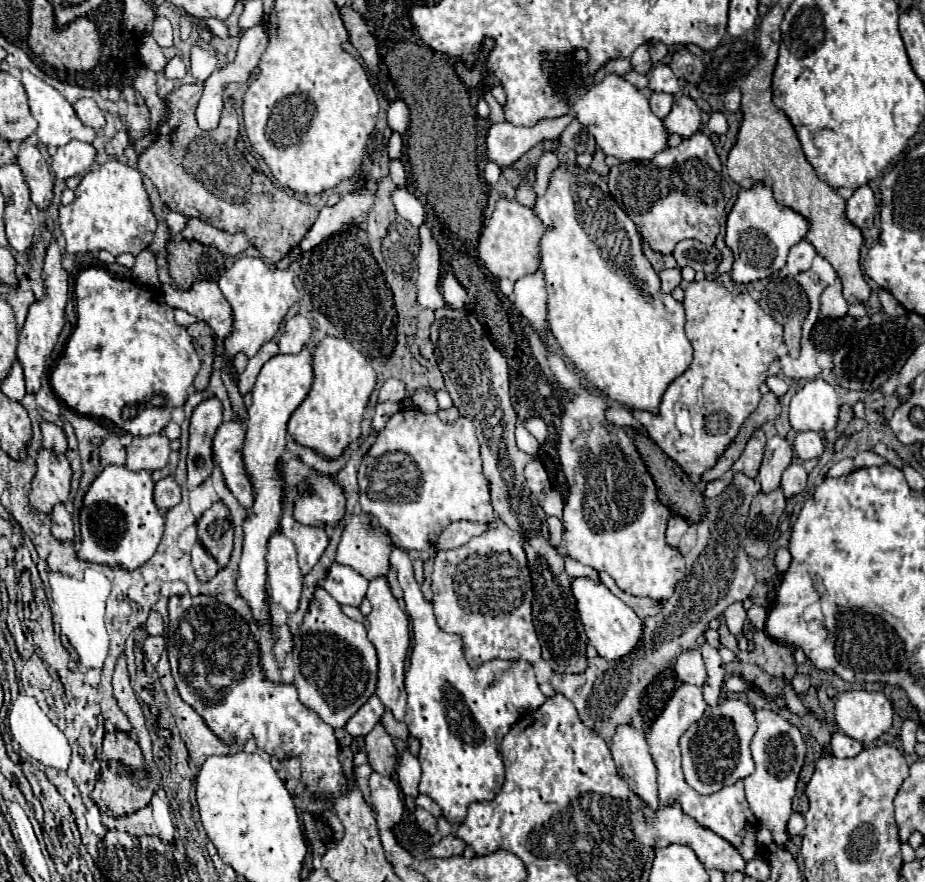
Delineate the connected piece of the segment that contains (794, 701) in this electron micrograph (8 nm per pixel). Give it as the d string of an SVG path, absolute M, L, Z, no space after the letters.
M786 680L786 690L784 690L784 696L786 696L786 704L788 704L788 708L794 712L794 714L806 714L806 708L804 708L804 704L800 702L800 698L798 698L798 694L794 692L794 688L792 688L792 684Z

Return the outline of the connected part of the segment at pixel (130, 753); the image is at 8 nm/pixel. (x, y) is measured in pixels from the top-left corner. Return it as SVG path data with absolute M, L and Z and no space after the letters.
M114 730L104 736L104 748L102 748L102 770L100 778L96 782L96 788L92 792L94 802L106 810L106 814L120 818L126 814L134 814L150 804L152 792L142 788L140 780L144 774L144 758L140 746L130 738L130 734Z

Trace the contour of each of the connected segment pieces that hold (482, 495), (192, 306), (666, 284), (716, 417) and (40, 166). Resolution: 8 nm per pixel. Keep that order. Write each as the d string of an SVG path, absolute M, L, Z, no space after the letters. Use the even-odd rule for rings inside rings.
M402 408L396 412L386 428L378 434L370 452L358 468L360 482L360 506L366 514L390 532L392 540L404 550L428 550L438 542L442 530L458 520L470 522L492 522L494 510L488 492L488 480L482 472L480 446L476 430L470 418L460 416L458 420L442 422L438 414L424 414L416 408Z
M200 280L188 292L176 290L172 286L162 286L162 292L164 302L170 308L182 308L194 314L198 320L206 322L220 340L226 340L232 334L232 306L216 282Z
M672 268L672 270L662 270L660 272L660 280L662 280L662 290L664 292L674 292L676 286L680 286L682 276L680 276L680 268Z
M716 280L692 282L686 288L684 308L686 334L694 346L694 360L690 368L668 386L656 416L638 410L632 414L686 474L702 476L736 438L742 422L756 410L760 384L764 384L768 376L768 366L778 358L776 348L782 342L782 326L774 322L748 292L732 294ZM680 412L688 412L686 422L678 418Z
M22 142L16 150L16 156L18 156L18 166L24 172L26 182L30 186L32 202L38 208L48 208L54 194L54 180L50 178L46 158L30 142Z

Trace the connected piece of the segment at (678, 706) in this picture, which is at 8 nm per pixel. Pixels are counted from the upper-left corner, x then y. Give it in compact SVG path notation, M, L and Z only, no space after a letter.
M680 684L666 708L662 710L662 714L652 722L646 740L650 746L650 754L654 758L654 764L658 768L658 796L660 796L660 804L672 804L678 802L682 806L682 810L692 816L698 824L702 824L704 828L710 828L712 832L716 832L718 836L722 836L724 840L728 840L740 854L742 858L748 862L754 856L760 854L760 844L756 842L756 830L758 830L758 820L754 818L746 798L744 798L744 786L740 780L736 780L736 784L722 788L720 792L714 792L712 796L704 796L700 792L696 792L692 786L686 784L684 774L682 774L682 766L680 766L680 748L678 748L678 740L680 736L686 732L686 728L690 724L694 724L696 720L702 718L706 708L706 702L702 698L702 688L698 686L690 686L690 684Z

